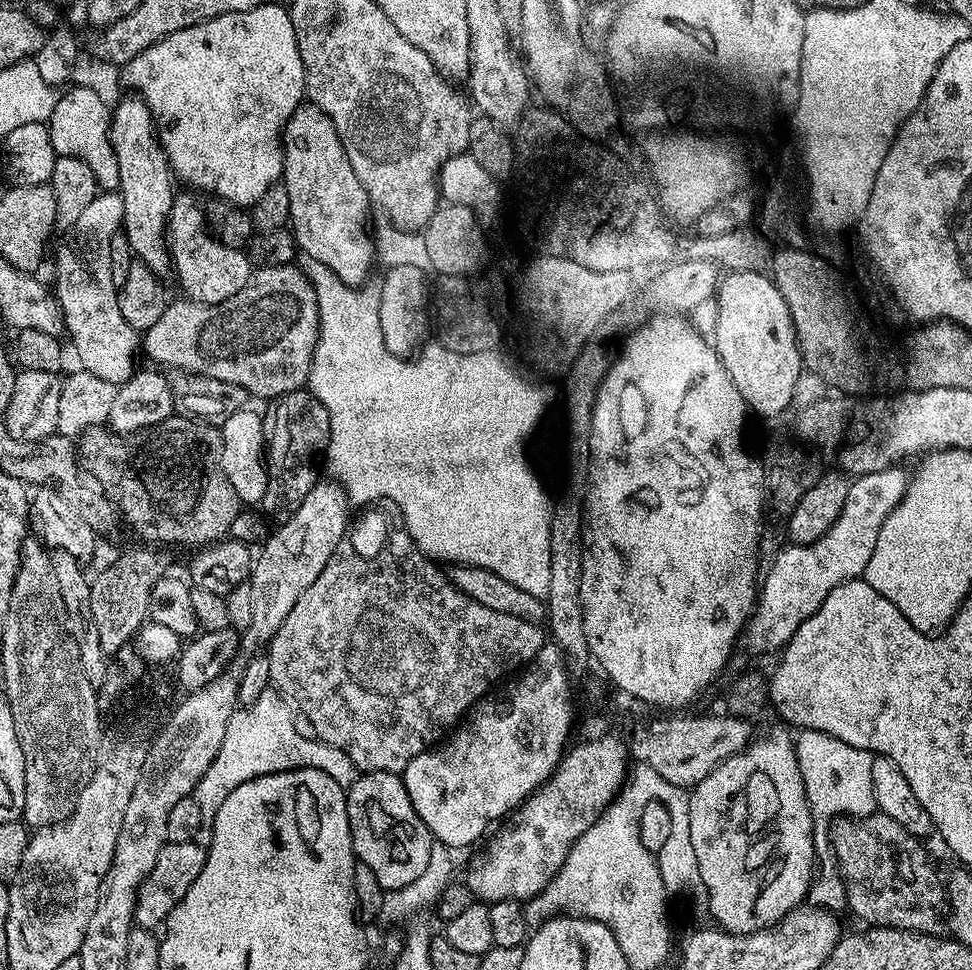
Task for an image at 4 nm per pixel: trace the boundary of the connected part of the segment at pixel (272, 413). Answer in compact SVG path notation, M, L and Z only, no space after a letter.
M305 389L278 396L266 407L262 415L268 480L260 506L271 521L281 524L294 516L302 499L318 482L313 462L316 454L321 455L327 449L329 415L326 408Z

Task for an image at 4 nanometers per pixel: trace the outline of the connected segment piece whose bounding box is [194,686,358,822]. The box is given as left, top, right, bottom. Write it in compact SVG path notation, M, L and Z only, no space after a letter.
M269 686L252 707L233 712L214 762L196 784L194 799L198 802L198 810L202 810L205 822L215 818L230 790L242 786L242 782L250 782L266 774L289 772L292 768L313 768L330 774L330 778L334 778L334 782L338 782L345 790L356 781L358 770L347 754L311 735L303 736L292 721L291 711L293 709L289 701Z

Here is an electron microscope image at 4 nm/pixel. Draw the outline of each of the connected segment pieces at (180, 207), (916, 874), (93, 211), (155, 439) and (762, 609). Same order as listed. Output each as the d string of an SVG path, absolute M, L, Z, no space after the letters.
M184 190L184 193L173 195L172 209L168 215L168 254L170 257L170 268L174 273L176 271L176 280L180 283L180 288L185 297L190 300L197 300L199 304L217 304L218 302L226 302L228 298L234 298L234 294L238 294L238 290L242 290L242 286L246 286L246 282L252 276L254 265L248 259L247 251L231 248L226 246L212 235L204 218L204 205L198 199L195 200L193 193Z
M879 810L870 813L869 816L861 816L859 818L837 818L831 821L828 838L830 841L831 855L836 855L834 861L835 867L840 873L840 878L844 882L844 899L846 901L847 911L852 911L860 920L865 920L865 925L873 928L897 928L898 930L910 930L911 932L925 932L928 936L938 936L945 931L946 928L946 880L938 869L932 865L932 860L928 857L928 852L923 848L921 841L917 837L911 836L902 826L898 826L898 822L894 822L894 818L890 818L884 812Z
M101 191L96 196L95 200L90 202L90 205L86 206L85 210L82 210L82 215L78 217L78 222L74 222L74 226L63 233L64 241L62 241L56 248L56 292L54 288L55 299L57 300L63 314L65 331L69 337L72 335L72 344L76 350L78 360L81 363L79 364L81 369L97 375L98 378L105 379L106 382L114 382L117 386L125 383L133 375L136 368L136 365L134 365L134 354L135 352L138 352L140 346L139 333L136 333L133 327L126 322L124 317L122 317L122 312L118 307L118 289L114 286L114 282L111 280L110 246L112 245L112 237L121 231L123 222L124 211L122 210L122 200L119 191Z
M169 418L151 428L144 428L138 432L125 432L123 434L111 430L108 426L91 428L86 430L78 438L78 452L83 463L87 465L96 481L104 488L104 493L110 497L115 504L117 513L141 536L141 541L157 540L160 544L196 544L195 546L207 546L225 539L230 530L230 522L234 522L236 515L242 511L242 505L238 494L234 494L234 486L224 477L224 467L222 466L222 438L219 427L212 422L201 422L191 418Z
M893 466L886 470L878 470L874 474L857 476L849 483L848 493L846 494L846 506L842 506L842 514L818 538L818 542L809 544L789 543L788 548L784 548L772 560L772 565L768 568L768 573L763 573L762 583L758 588L758 599L753 607L751 616L748 617L748 623L744 625L742 640L748 644L756 644L760 652L772 652L783 649L785 644L790 642L790 638L826 602L826 594L834 590L834 586L842 586L851 580L859 580L864 575L866 566L870 562L870 554L874 554L874 542L878 542L878 530L882 530L882 522L894 509L902 502L902 498L908 489L910 479L909 473L903 472L903 467Z

